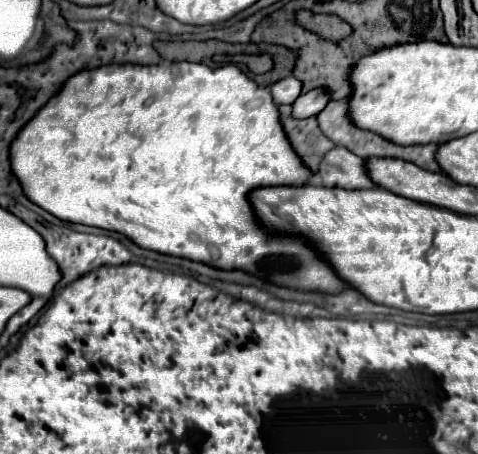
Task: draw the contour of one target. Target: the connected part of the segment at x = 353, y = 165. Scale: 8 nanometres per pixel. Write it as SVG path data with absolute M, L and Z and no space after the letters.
M333 147L331 151L325 153L319 165L319 177L321 183L325 183L327 187L343 187L343 189L377 187L365 171L365 161L355 153L349 153L349 149L341 147Z

